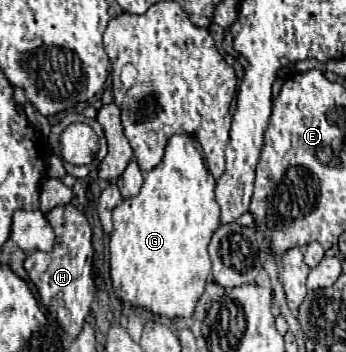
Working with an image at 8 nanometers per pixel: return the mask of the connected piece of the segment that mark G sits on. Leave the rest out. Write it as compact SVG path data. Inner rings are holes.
M172 136L164 160L144 174L140 194L126 198L114 210L110 280L120 302L170 320L192 316L212 268L208 244L220 226L214 186L216 180L206 168L198 140L194 136Z

